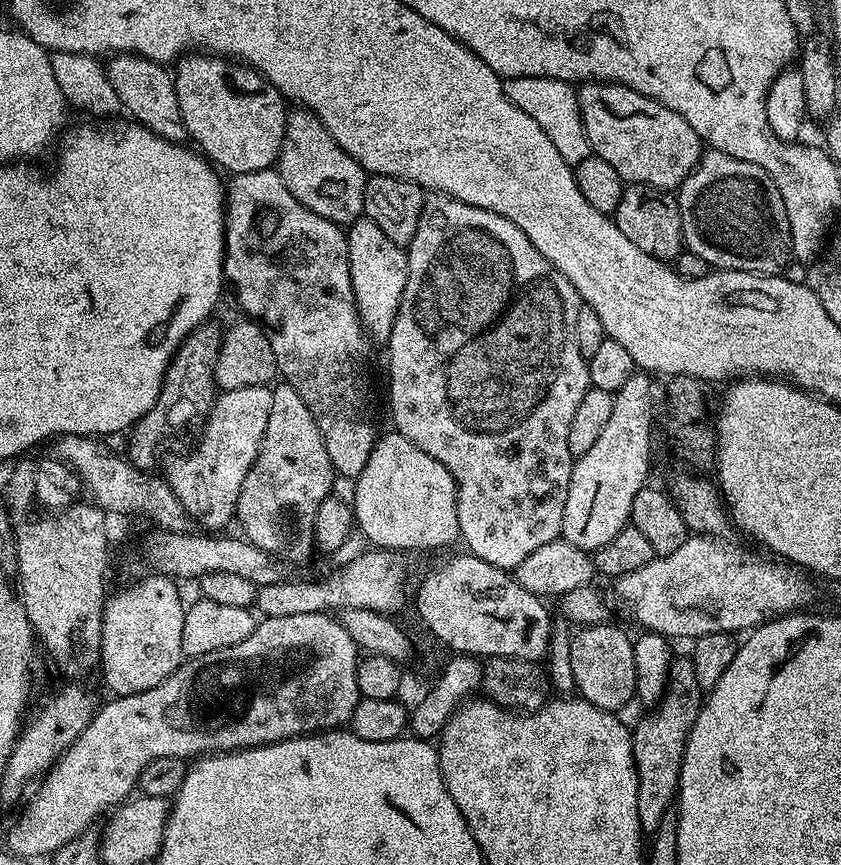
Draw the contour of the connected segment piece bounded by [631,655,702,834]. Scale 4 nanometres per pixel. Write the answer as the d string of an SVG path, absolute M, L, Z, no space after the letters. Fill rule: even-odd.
M677 655L668 671L668 685L664 697L651 710L645 711L648 713L637 722L636 728L634 724L631 729L634 766L638 774L638 822L645 833L655 833L664 815L673 809L680 787L680 767L684 757L684 747L700 713L701 703L702 689L698 686L698 678L694 678L694 662L687 655Z

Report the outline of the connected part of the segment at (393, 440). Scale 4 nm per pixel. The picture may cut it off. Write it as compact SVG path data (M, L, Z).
M388 430L388 433L377 435L374 450L370 450L370 458L366 458L366 466L362 466L362 474L355 476L356 489L351 500L352 515L359 535L369 545L380 550L401 550L400 548L444 548L447 544L460 540L458 526L458 494L456 483L438 462L438 458L430 458L426 450L418 450L402 433Z

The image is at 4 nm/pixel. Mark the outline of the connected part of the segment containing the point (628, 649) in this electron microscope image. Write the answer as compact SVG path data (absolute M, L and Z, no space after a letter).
M612 622L590 624L581 627L570 642L570 667L574 670L575 691L586 702L598 706L607 712L619 713L620 708L627 706L636 696L636 675L634 674L633 637L627 636L620 628L615 628Z

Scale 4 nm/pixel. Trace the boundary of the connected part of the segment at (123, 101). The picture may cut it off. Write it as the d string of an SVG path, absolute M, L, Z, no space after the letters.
M119 53L109 59L106 69L108 73L111 87L116 92L121 107L128 113L137 123L144 125L148 131L164 136L168 140L177 142L185 139L184 120L181 118L181 111L178 110L178 98L176 94L176 83L173 73L167 69L165 65L154 63L153 60L139 56L136 53Z

